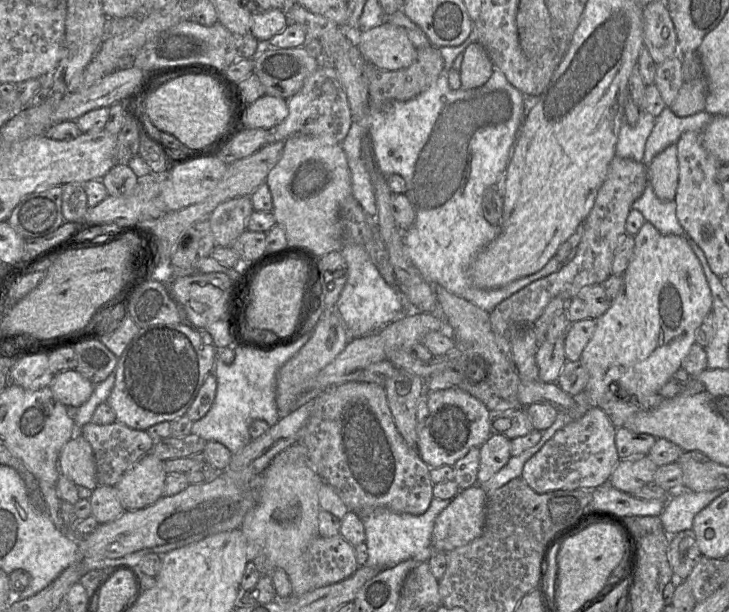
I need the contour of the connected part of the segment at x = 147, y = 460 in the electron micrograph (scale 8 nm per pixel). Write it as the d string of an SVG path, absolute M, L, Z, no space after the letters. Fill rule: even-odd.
M148 453L138 460L114 486L125 510L139 510L163 496L167 473L164 461Z

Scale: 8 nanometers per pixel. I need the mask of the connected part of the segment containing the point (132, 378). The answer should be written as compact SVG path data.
M185 323L139 328L136 335L118 358L115 368L115 383L107 399L115 413L115 422L146 431L163 421L172 422L187 412L205 378L213 373L215 366L215 345L205 331L193 329Z

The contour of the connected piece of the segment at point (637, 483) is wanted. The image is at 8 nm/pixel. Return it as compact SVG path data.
M648 456L623 459L614 468L608 484L621 492L631 494L653 483L657 468Z

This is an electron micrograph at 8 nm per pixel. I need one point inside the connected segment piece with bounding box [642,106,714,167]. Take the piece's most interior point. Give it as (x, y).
(668, 128)

